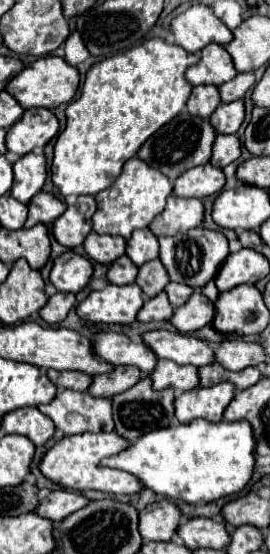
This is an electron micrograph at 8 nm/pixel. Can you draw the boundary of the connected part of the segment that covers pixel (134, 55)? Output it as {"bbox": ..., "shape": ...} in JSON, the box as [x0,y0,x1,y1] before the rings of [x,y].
{"bbox":[52,39,198,195],"shape":[[[148,39],[124,53],[116,53],[92,65],[86,73],[82,91],[66,107],[66,127],[60,131],[54,145],[52,183],[62,195],[96,195],[110,187],[122,171],[124,161],[136,155],[140,145],[164,123],[174,119],[186,105],[192,85],[184,79],[184,71],[198,61],[198,53],[188,53],[178,45],[162,39]]]}

